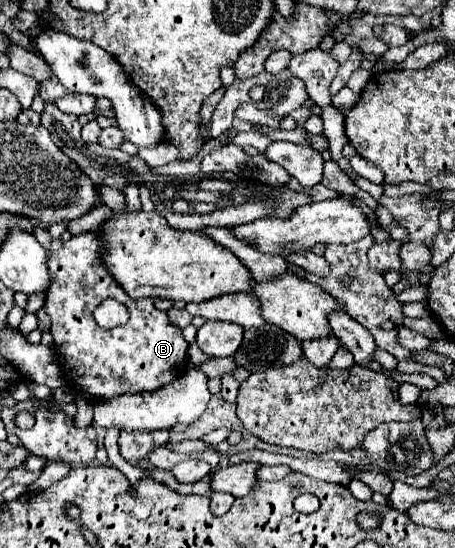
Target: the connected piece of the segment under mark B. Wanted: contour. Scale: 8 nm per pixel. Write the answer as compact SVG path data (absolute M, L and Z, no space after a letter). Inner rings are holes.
M84 232L84 234L72 236L70 240L64 242L64 246L60 250L52 252L48 258L48 268L54 274L54 282L52 282L50 290L46 292L46 310L52 320L50 332L54 336L58 362L60 362L70 386L74 386L74 382L76 382L88 394L110 400L110 398L122 396L126 392L156 390L156 388L168 384L170 380L174 380L178 374L182 374L186 370L188 342L184 340L182 330L178 326L170 324L168 314L154 306L152 298L130 298L128 296L118 286L114 276L108 272L104 258L106 258L106 250L104 250L100 232ZM106 298L114 298L130 310L130 320L124 326L104 330L96 324L92 312Z

